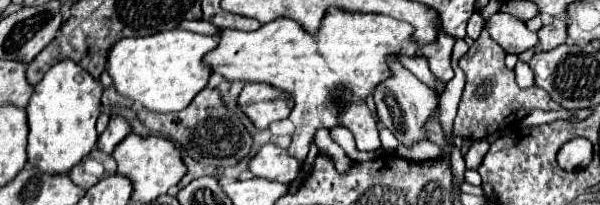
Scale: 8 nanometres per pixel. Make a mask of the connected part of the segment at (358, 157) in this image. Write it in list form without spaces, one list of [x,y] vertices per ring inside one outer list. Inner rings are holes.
[[[333,128],[331,130],[331,138],[349,154],[349,158],[353,158],[355,162],[369,162],[369,160],[375,160],[377,158],[377,152],[359,152],[355,148],[355,142],[353,142],[353,136],[349,130],[345,128]]]

